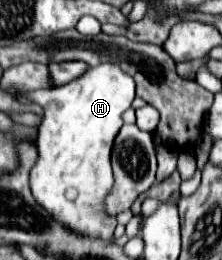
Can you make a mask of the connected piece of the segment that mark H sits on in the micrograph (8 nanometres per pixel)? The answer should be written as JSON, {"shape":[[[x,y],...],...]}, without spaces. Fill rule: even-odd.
{"shape":[[[100,63],[96,67],[90,67],[82,77],[60,85],[52,89],[40,89],[30,91],[26,97],[30,97],[34,103],[42,105],[44,119],[40,123],[38,133],[38,159],[34,167],[30,169],[30,189],[40,207],[44,207],[54,221],[60,221],[66,229],[94,239],[110,239],[116,227],[116,217],[108,215],[104,211],[106,195],[110,193],[114,185],[112,167],[110,167],[110,155],[114,139],[122,127],[122,113],[132,105],[134,101],[134,81],[132,77],[126,77],[120,67],[112,63]]]}

